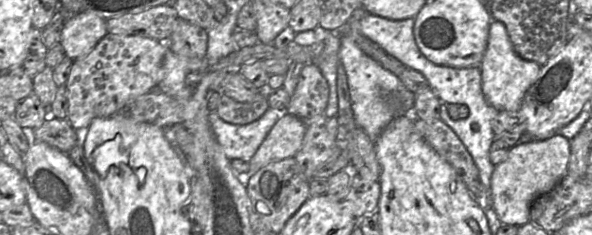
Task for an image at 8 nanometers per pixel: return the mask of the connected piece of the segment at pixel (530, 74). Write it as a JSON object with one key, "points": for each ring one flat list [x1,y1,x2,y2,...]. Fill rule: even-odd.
{"points":[[492,20,487,47,479,64,482,91,490,105,498,111,517,113,527,90,537,79,541,67,534,61,521,58,513,48,505,25]]}

